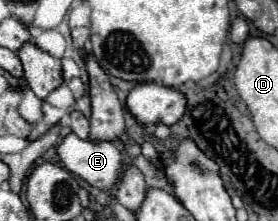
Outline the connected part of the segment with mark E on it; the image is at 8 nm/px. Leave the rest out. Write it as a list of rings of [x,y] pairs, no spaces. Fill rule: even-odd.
[[[75,133],[63,137],[57,145],[61,163],[89,185],[97,189],[111,189],[121,173],[121,153],[109,141],[79,139]]]

